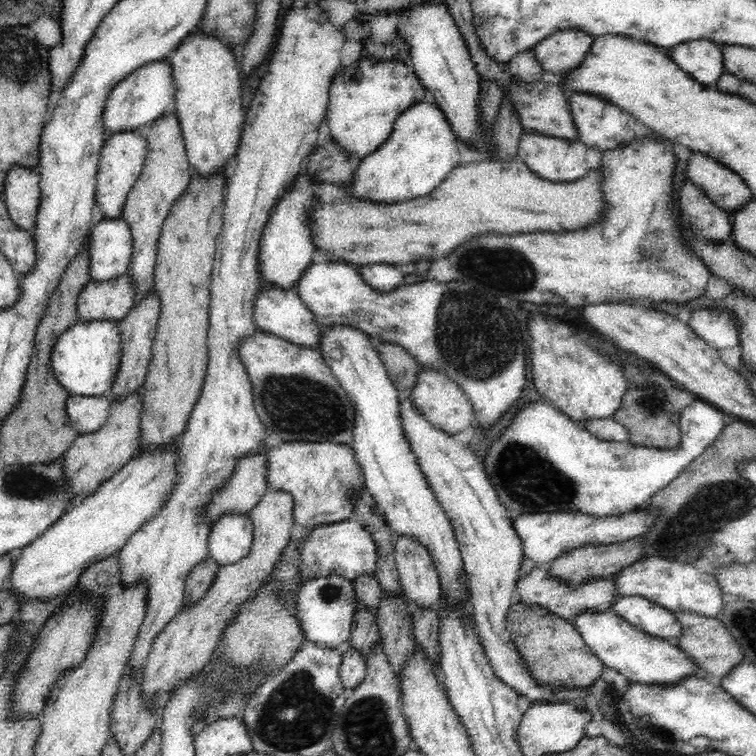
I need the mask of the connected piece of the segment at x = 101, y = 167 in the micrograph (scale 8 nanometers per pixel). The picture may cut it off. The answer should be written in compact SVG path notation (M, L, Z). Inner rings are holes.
M135 131L112 133L102 146L96 178L96 213L99 218L116 219L123 212L127 194L138 180L147 155L147 140Z

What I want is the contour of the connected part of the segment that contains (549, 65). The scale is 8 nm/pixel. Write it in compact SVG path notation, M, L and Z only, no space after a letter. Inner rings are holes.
M572 26L556 30L541 39L536 44L535 54L542 61L546 79L559 82L566 71L581 62L592 43L592 36L586 30Z

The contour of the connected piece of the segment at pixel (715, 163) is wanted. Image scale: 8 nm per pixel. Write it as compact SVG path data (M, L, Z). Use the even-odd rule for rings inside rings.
M692 151L690 154L687 160L687 179L730 214L753 198L751 190L739 174L703 151Z

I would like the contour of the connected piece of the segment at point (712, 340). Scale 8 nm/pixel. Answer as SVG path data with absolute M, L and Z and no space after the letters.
M700 306L689 318L688 325L716 350L738 346L740 322L732 310L721 306Z

